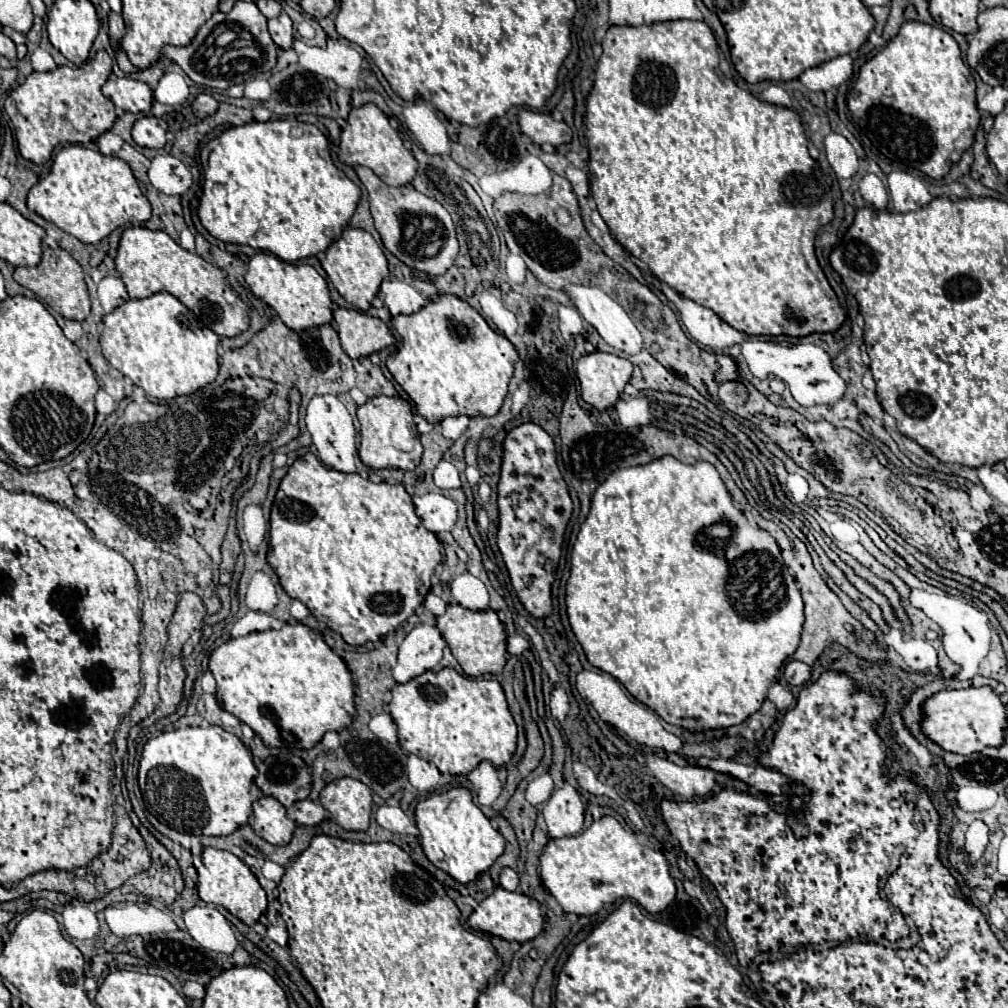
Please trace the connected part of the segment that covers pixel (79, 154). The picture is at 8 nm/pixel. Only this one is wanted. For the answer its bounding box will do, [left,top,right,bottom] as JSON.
[28,145,152,243]

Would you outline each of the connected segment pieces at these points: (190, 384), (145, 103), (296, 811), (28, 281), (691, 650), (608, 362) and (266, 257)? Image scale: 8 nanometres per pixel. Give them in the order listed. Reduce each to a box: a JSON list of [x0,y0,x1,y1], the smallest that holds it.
[[102,293,220,399],[102,77,152,113],[288,799,326,825],[14,247,90,321],[566,455,804,729],[576,351,632,411],[244,253,332,331]]

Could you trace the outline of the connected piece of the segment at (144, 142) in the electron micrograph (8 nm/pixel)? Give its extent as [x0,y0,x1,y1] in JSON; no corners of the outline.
[132,115,168,149]

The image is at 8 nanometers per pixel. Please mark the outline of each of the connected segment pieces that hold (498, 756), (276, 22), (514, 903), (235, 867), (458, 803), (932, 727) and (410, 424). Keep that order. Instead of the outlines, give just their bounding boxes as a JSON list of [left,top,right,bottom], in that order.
[[388,669,516,775],[268,13,294,49],[468,887,544,943],[198,847,268,925],[416,787,506,883],[922,687,1006,755],[358,395,424,471]]

